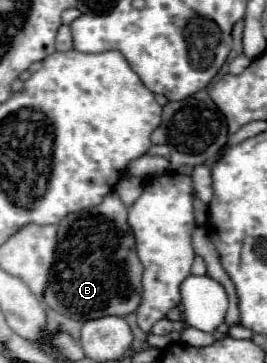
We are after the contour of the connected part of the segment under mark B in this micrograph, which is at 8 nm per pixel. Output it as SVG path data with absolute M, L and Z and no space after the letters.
M113 192L113 194L107 194L99 206L77 214L69 214L59 222L55 262L51 266L43 302L51 310L79 322L103 318L109 314L127 316L137 312L141 304L141 276L143 276L143 266L135 252L135 238L127 226L127 206Z

